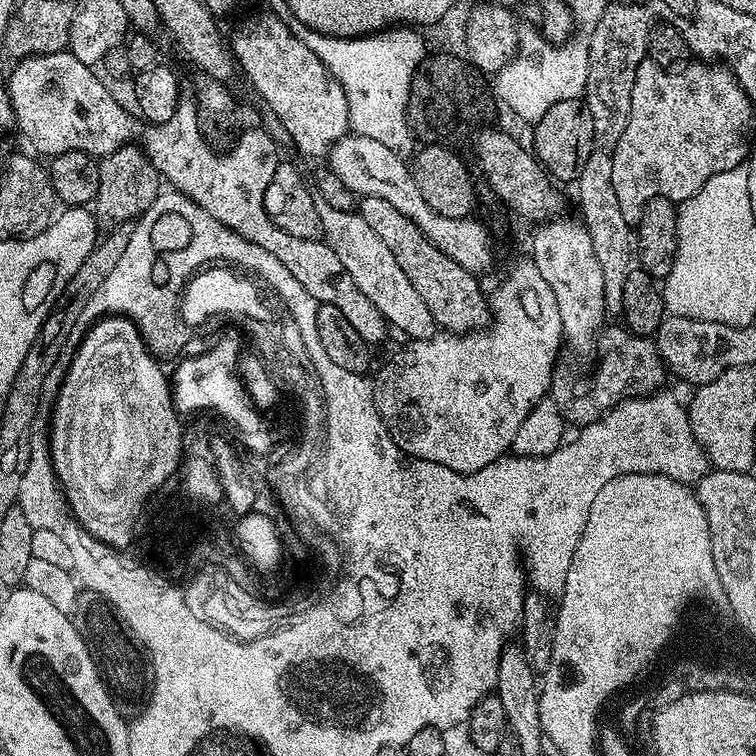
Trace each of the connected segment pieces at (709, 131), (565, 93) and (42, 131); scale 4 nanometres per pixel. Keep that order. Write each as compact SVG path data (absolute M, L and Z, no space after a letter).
M644 59L634 74L634 90L630 94L630 118L618 146L614 150L614 195L629 222L639 221L650 198L661 196L683 202L698 194L714 174L741 167L752 148L752 108L754 102L744 92L735 71L716 62L693 62L681 72L669 70Z
M532 26L520 31L519 46L510 64L495 73L493 93L508 109L529 124L539 121L555 102L581 99L589 74L588 49L583 43L564 42L560 45L548 41L539 29Z
M72 52L26 56L17 59L15 64L16 69L6 77L8 97L18 128L37 148L37 153L45 152L45 157L51 158L78 150L103 158L135 141L132 139L139 134L141 121L135 115L132 117L112 97L111 90L103 84L105 81L99 75L96 77L89 65L78 62Z

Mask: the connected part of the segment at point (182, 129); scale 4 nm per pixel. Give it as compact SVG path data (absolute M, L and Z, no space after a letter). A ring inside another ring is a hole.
M181 99L178 110L174 110L174 118L165 124L148 124L148 133L144 136L143 151L165 181L168 180L175 191L188 196L210 218L218 218L222 226L234 230L246 242L254 242L254 246L262 246L262 250L270 250L308 293L320 304L338 306L346 318L350 318L350 326L362 334L369 346L376 346L390 332L390 325L384 315L358 290L358 282L346 274L346 266L338 259L338 254L330 250L323 239L307 240L294 238L294 234L286 234L266 214L264 191L270 186L270 178L274 178L274 170L282 162L281 145L263 127L248 128L236 140L236 145L229 152L219 156L211 148L209 137L200 129L200 114L191 99Z

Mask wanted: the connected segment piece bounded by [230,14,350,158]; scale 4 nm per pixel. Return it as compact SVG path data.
M265 14L242 21L232 40L230 36L230 49L239 71L248 75L253 90L264 99L263 107L279 118L288 131L288 140L296 143L302 155L327 157L329 150L343 136L349 135L348 103L342 86L328 73L328 67L320 61L318 54L314 54L306 42L294 38L294 34L290 34L290 30L277 16Z

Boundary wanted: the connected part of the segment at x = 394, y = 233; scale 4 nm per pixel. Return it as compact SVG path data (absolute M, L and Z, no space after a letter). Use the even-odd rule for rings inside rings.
M369 196L359 197L358 211L366 223L374 229L374 234L382 238L382 242L394 254L398 266L402 266L406 278L410 278L410 286L418 290L422 302L430 306L430 314L434 314L437 325L443 331L463 334L484 330L490 324L490 300L480 289L477 273L468 272L454 258L442 254L422 230L418 230L411 220L406 218L399 210L394 210L386 198L370 198Z

